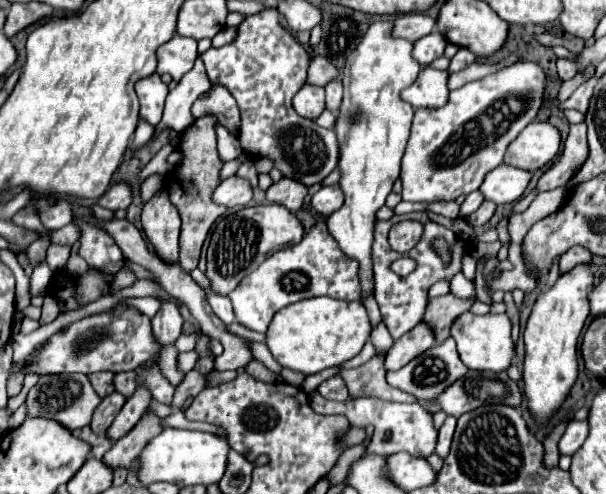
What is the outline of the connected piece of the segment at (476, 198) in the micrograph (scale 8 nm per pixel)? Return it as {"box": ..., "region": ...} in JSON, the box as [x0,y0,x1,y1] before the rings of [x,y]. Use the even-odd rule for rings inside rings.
{"box":[460,190,484,216],"region":[[[476,190],[476,192],[472,192],[472,194],[468,194],[466,196],[466,200],[464,200],[464,204],[460,206],[460,214],[462,216],[470,216],[472,212],[476,212],[478,208],[480,208],[480,204],[484,202],[484,196],[482,196],[482,192],[480,190]]]}

